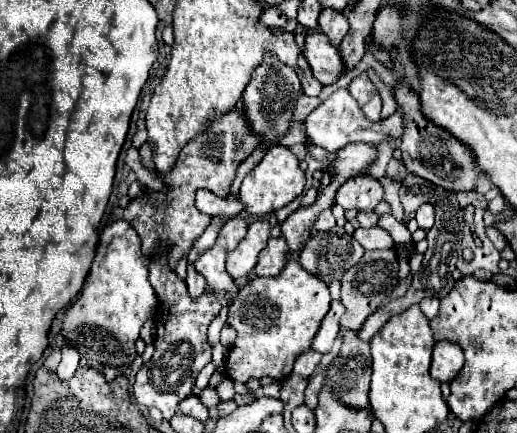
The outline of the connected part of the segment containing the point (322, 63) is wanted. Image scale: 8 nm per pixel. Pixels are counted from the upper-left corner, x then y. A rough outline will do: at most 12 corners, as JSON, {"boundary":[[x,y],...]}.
{"boundary":[[323,33],[305,35],[303,55],[321,85],[343,75],[343,61]]}

